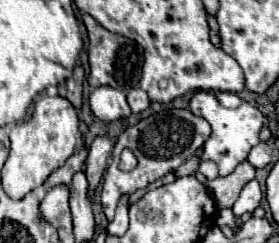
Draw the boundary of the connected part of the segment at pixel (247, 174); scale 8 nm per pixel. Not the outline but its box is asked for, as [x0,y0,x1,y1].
[205,161,255,209]

